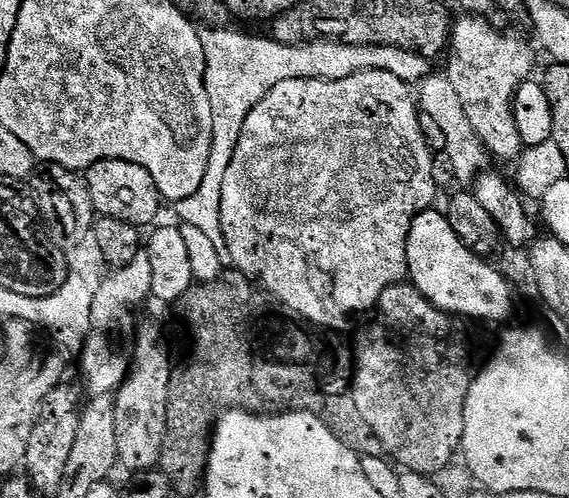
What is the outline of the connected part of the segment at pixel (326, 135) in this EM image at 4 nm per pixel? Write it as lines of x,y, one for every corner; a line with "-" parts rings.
377,68
355,72
340,80
286,80
257,106
245,118
245,126
241,130
241,138
237,142
237,150
233,154
233,162
229,162
229,170
225,170
225,182
221,182
221,230
225,240
225,256
231,260
238,271
244,272
252,280
266,288
288,312
308,325
316,323
343,324
348,312
367,311
378,305
381,294
389,286
400,283
408,275
407,239
413,222
422,212
428,211
435,200
437,187
433,182
433,149
425,142
425,134
421,134
419,121
420,109
410,83

